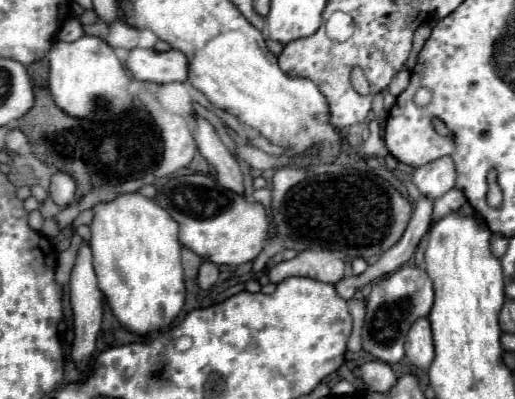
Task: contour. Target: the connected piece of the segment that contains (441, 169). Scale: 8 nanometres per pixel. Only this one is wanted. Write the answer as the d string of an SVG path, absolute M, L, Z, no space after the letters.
M443 157L443 159L437 159L427 165L417 167L411 173L411 181L421 191L421 195L425 195L427 199L439 199L455 185L453 159Z

